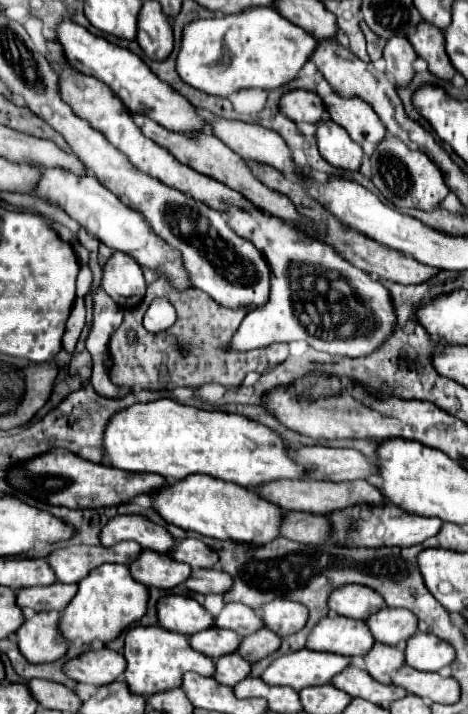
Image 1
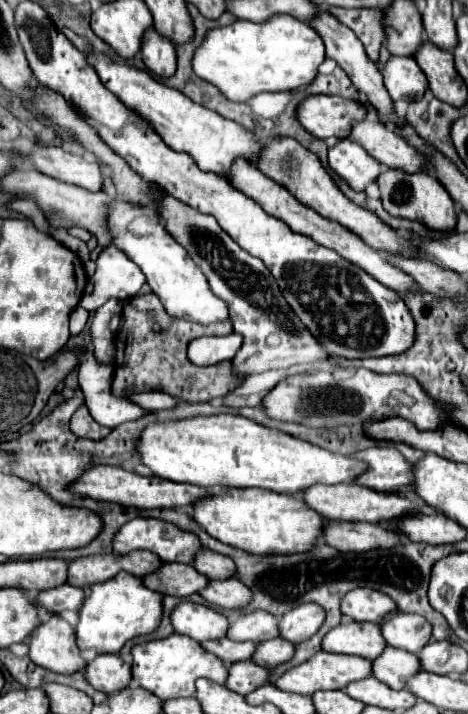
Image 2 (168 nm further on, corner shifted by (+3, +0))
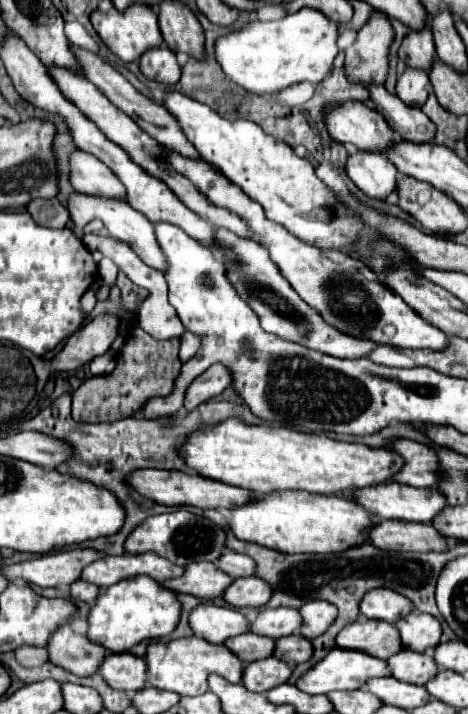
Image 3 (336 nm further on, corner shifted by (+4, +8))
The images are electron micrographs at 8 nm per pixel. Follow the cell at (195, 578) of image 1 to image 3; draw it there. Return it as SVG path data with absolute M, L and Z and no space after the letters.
M239 577L225 589L223 599L233 607L261 607L271 597L271 587L259 577Z

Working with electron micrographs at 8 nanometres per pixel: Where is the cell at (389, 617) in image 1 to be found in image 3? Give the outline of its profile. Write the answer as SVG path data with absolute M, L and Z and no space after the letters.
M411 611L407 617L395 621L395 627L403 647L411 651L433 651L435 643L441 641L441 623L429 613L417 615L417 611Z

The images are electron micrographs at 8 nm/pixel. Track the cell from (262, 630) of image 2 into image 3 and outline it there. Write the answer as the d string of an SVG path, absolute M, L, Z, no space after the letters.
M263 607L257 619L249 625L251 633L259 633L271 639L291 635L297 629L299 629L299 611L289 607L277 607L277 609Z

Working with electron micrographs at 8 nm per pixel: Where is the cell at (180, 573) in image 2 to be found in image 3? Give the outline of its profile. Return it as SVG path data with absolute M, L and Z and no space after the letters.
M201 561L201 563L189 563L181 577L167 579L161 585L175 593L191 593L195 597L213 599L223 595L225 587L231 585L231 577L219 571L215 563Z

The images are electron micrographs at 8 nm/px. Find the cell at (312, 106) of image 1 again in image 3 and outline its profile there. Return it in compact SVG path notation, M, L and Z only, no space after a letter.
M361 101L333 103L323 109L325 127L339 143L353 143L365 151L383 151L385 143L399 139L387 127L387 121Z

